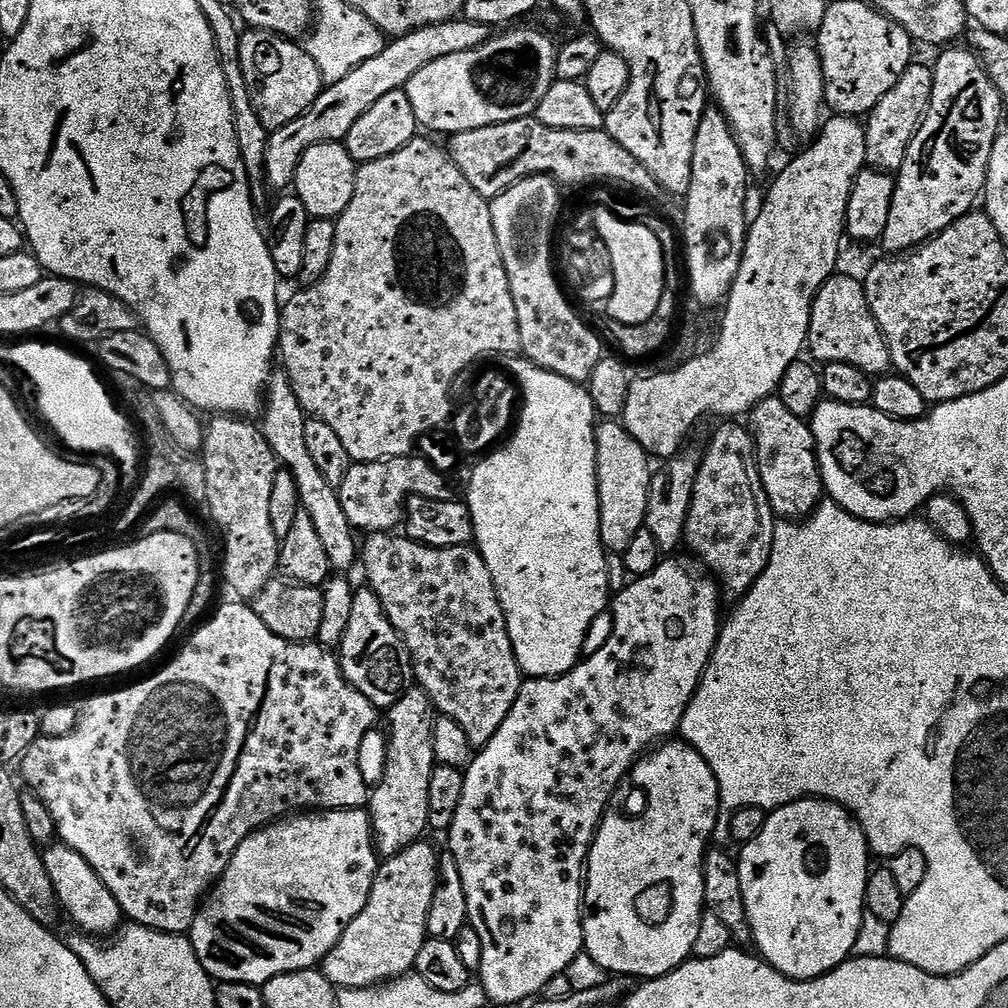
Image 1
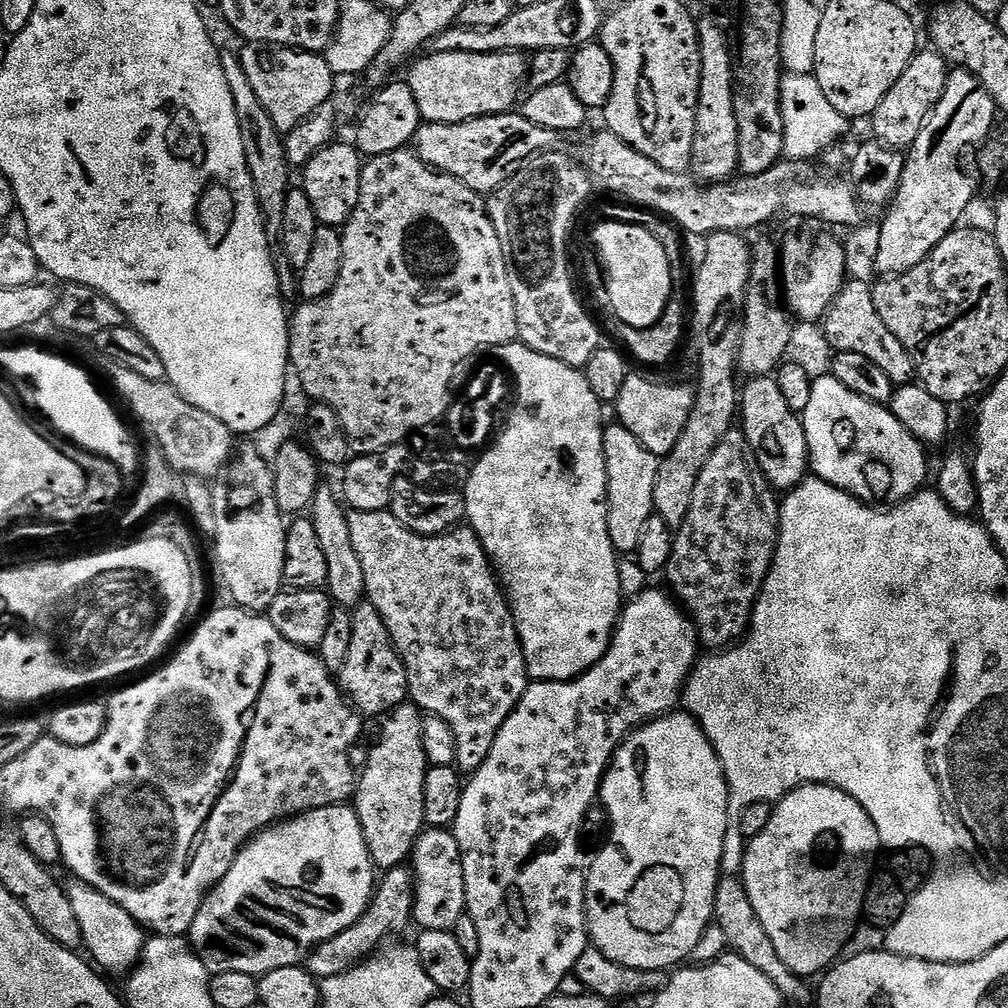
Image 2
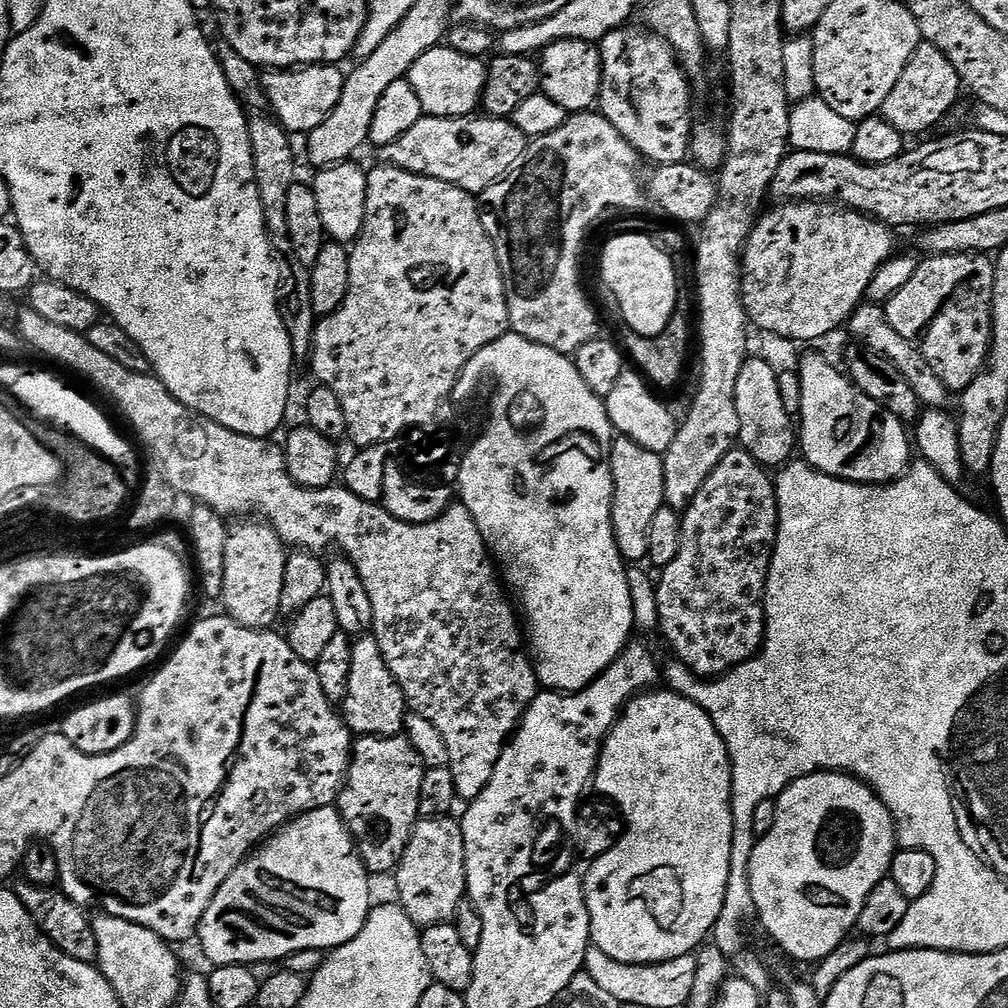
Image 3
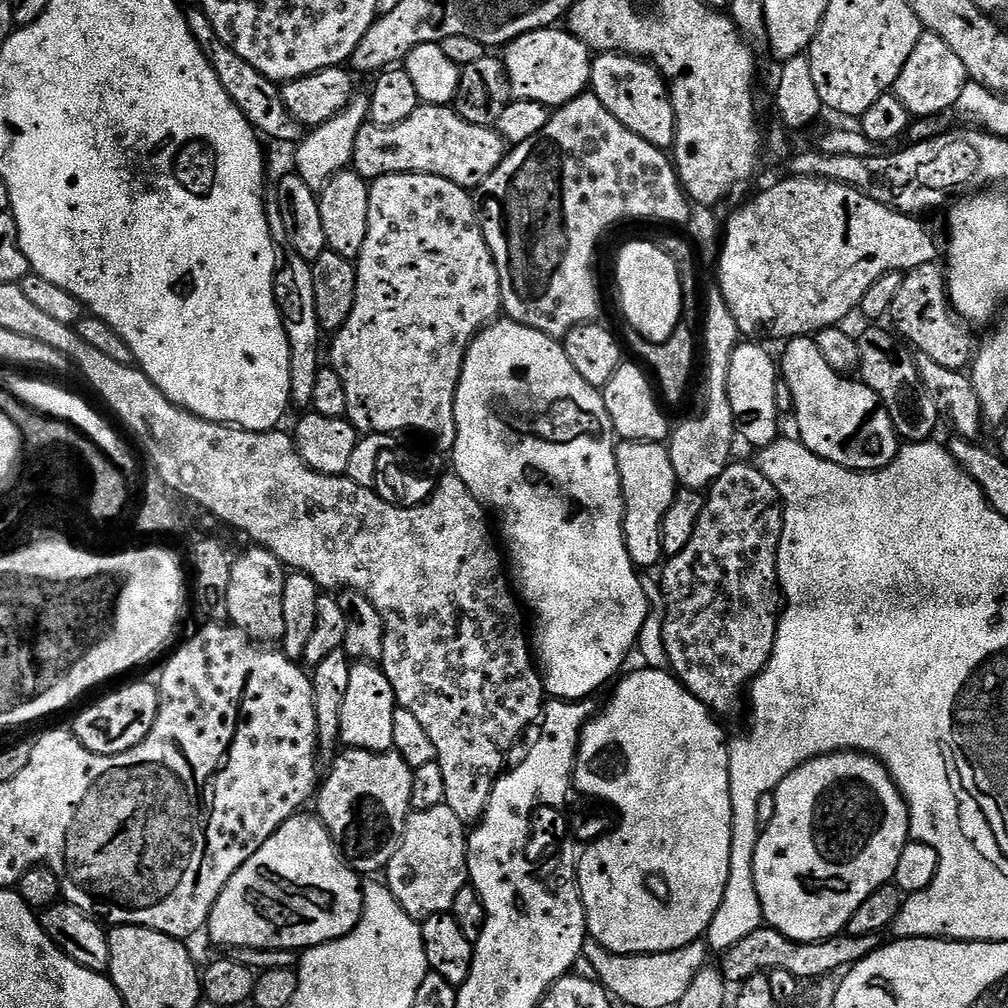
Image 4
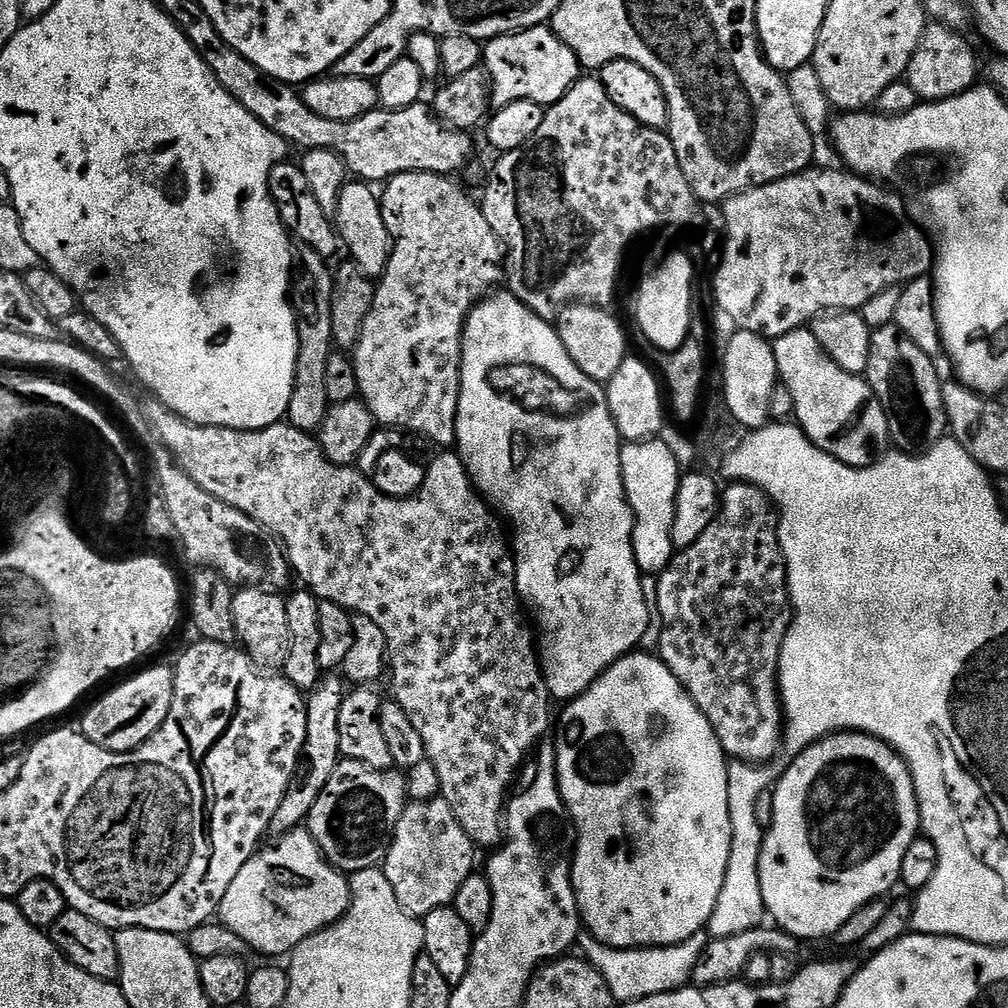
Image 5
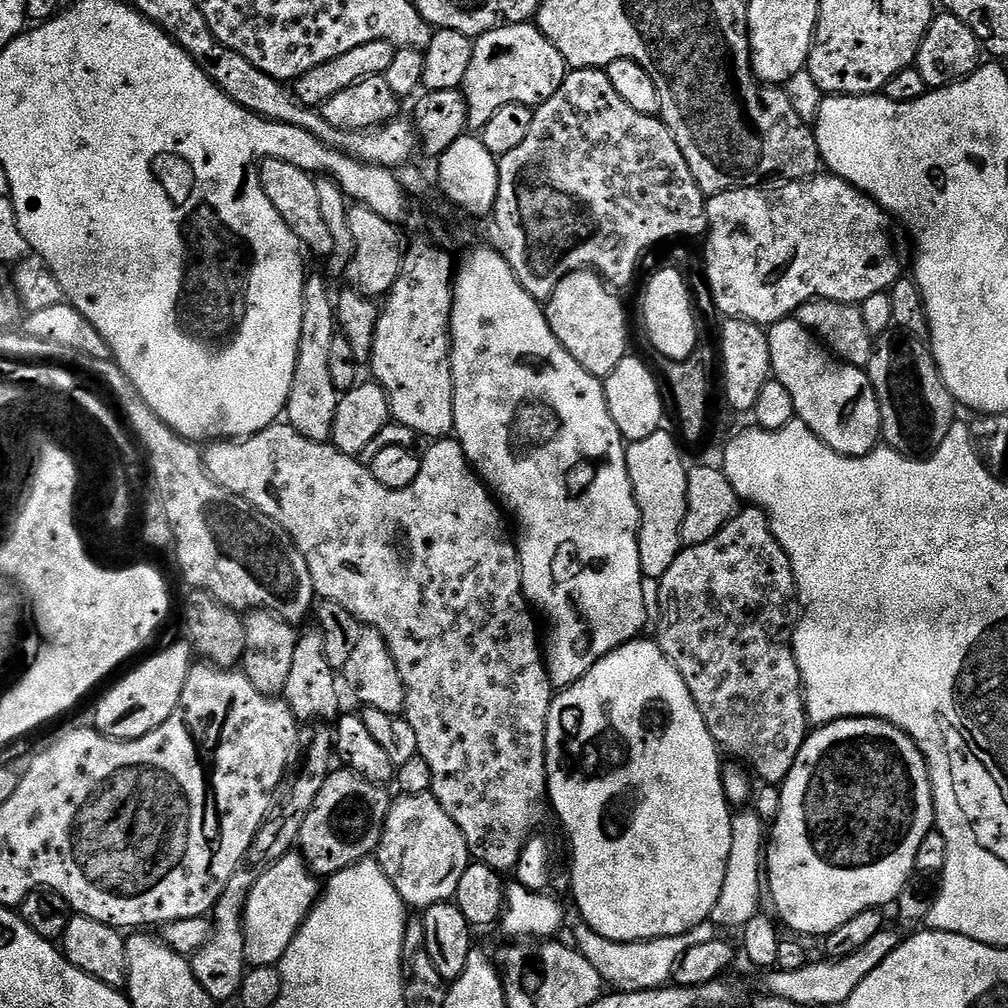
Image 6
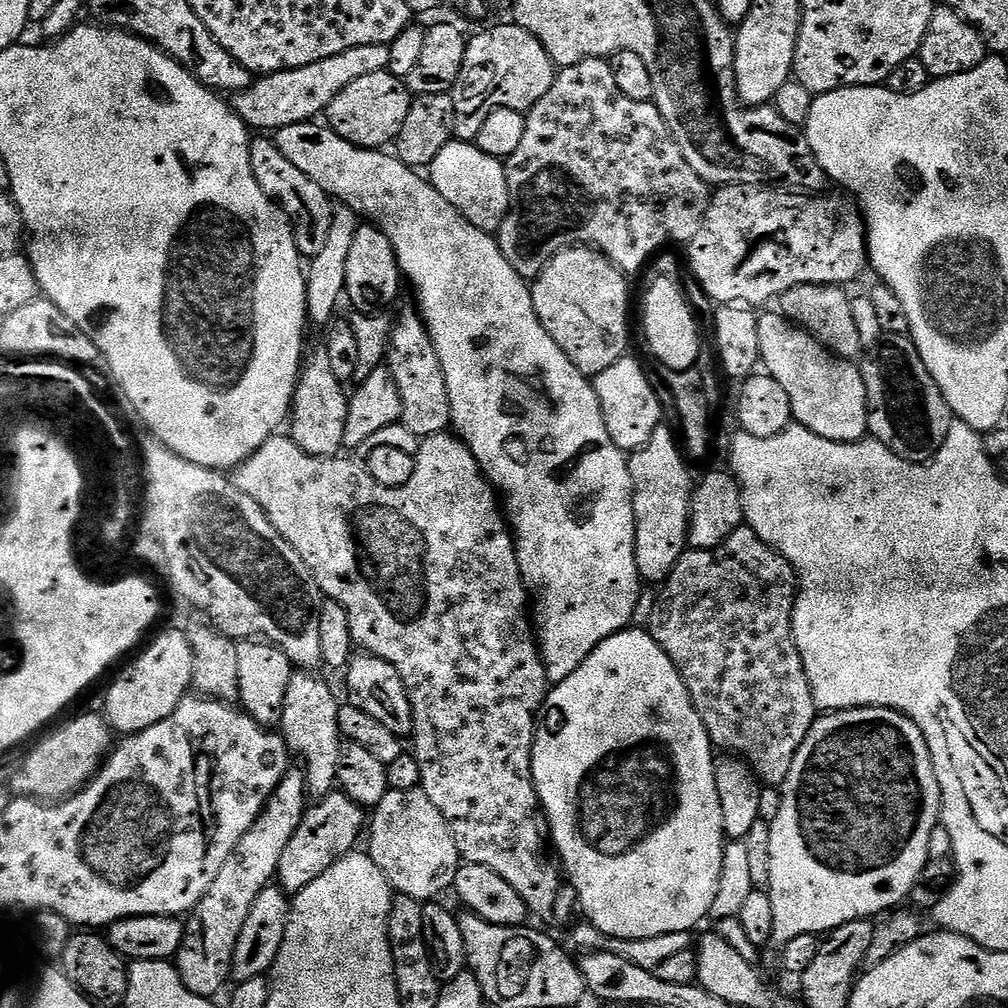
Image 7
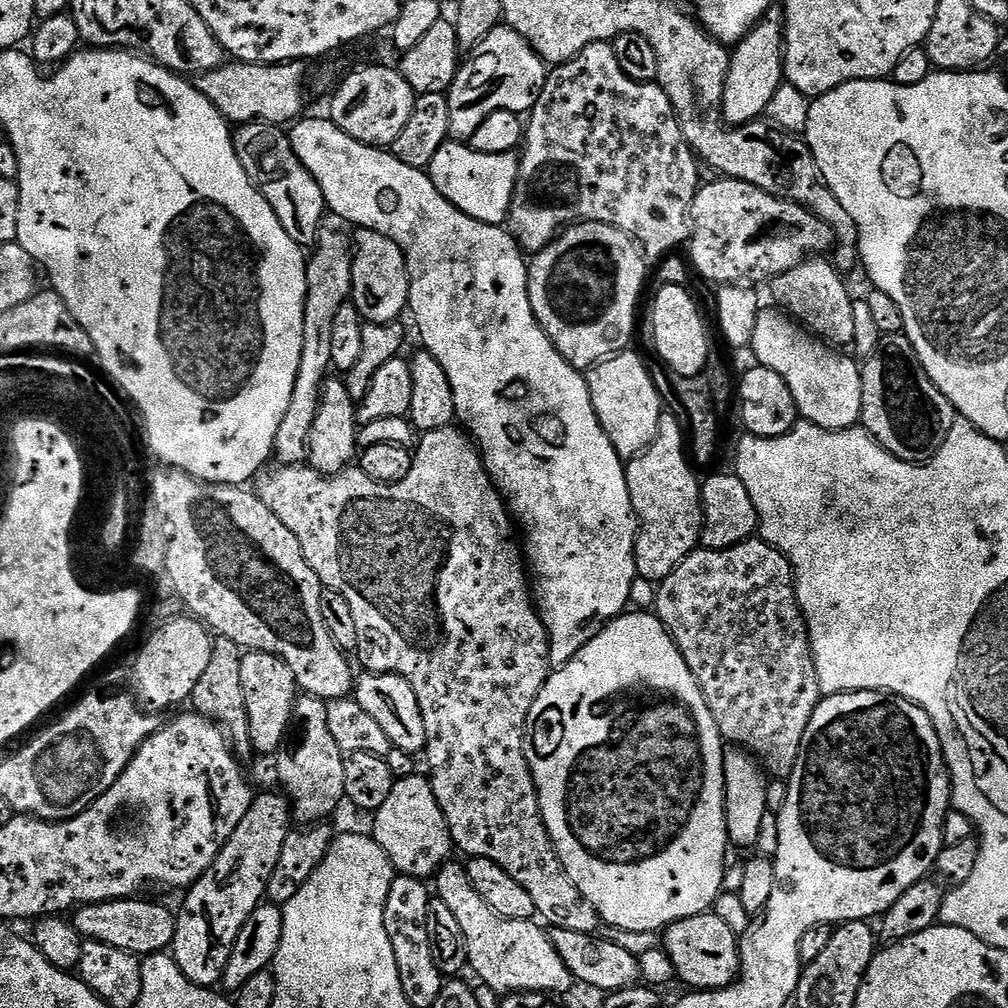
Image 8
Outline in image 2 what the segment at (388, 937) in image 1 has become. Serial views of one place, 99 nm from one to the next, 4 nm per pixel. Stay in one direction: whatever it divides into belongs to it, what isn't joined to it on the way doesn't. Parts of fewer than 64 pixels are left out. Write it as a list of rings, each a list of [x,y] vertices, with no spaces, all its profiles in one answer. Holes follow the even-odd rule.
[[[407,867],[389,868],[379,877],[372,903],[354,926],[342,930],[334,938],[322,942],[308,954],[306,967],[311,976],[323,982],[343,972],[349,972],[357,964],[368,959],[385,943],[388,935],[396,936],[412,920],[414,903],[414,877]]]

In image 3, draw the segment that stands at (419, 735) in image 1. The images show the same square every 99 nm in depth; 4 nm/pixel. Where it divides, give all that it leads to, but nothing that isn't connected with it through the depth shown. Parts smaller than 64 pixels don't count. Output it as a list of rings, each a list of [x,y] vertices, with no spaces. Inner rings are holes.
[[[362,736],[353,743],[352,761],[348,764],[348,779],[344,781],[344,788],[340,792],[338,807],[340,816],[356,843],[356,850],[360,854],[364,867],[369,873],[395,873],[400,864],[402,854],[412,837],[412,828],[420,816],[418,794],[422,794],[422,778],[424,777],[424,763],[418,758],[418,750],[410,746],[410,742],[403,736]]]

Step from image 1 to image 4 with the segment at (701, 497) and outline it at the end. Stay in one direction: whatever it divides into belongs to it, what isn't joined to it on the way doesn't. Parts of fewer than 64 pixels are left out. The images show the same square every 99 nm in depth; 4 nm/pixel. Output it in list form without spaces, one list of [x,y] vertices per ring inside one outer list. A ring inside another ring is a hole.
[[[729,463],[728,467],[722,470],[722,474],[712,483],[712,487],[707,489],[704,496],[704,509],[698,518],[698,526],[694,526],[694,534],[690,542],[686,542],[686,550],[682,550],[678,555],[671,557],[663,565],[664,576],[659,577],[660,587],[664,594],[664,653],[668,655],[667,667],[671,669],[677,680],[683,684],[684,689],[698,702],[702,702],[717,717],[736,716],[740,712],[740,707],[746,704],[746,689],[751,685],[756,675],[768,664],[768,659],[772,657],[774,642],[776,641],[776,627],[780,621],[782,611],[782,597],[780,594],[780,579],[776,573],[776,552],[780,548],[780,539],[784,529],[784,505],[781,501],[778,490],[762,474],[755,463],[736,464]]]

